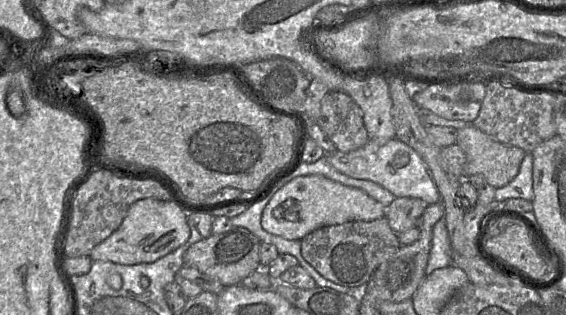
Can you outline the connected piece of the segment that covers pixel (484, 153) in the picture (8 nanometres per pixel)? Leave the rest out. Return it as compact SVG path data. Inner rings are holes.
M474 125L458 130L457 144L467 156L464 177L482 175L495 188L503 187L515 178L527 153L499 142Z

